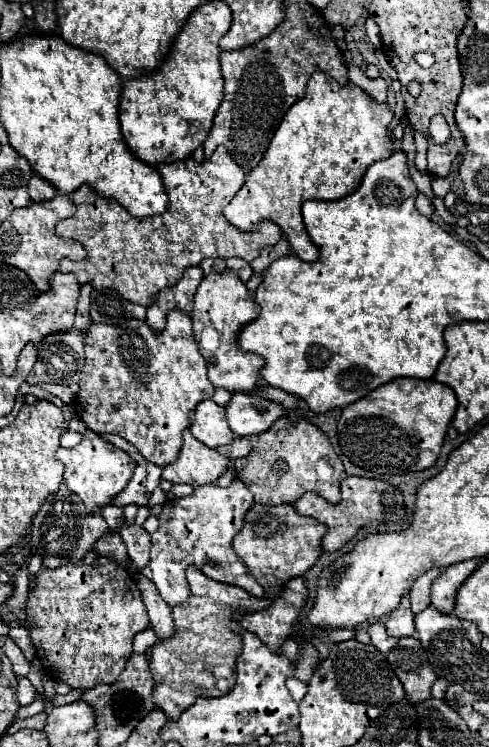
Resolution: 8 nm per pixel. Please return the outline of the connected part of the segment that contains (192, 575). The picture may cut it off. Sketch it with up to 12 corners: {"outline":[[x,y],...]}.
{"outline":[[188,566],[174,634],[148,652],[170,720],[234,686],[232,610],[272,600]]}

